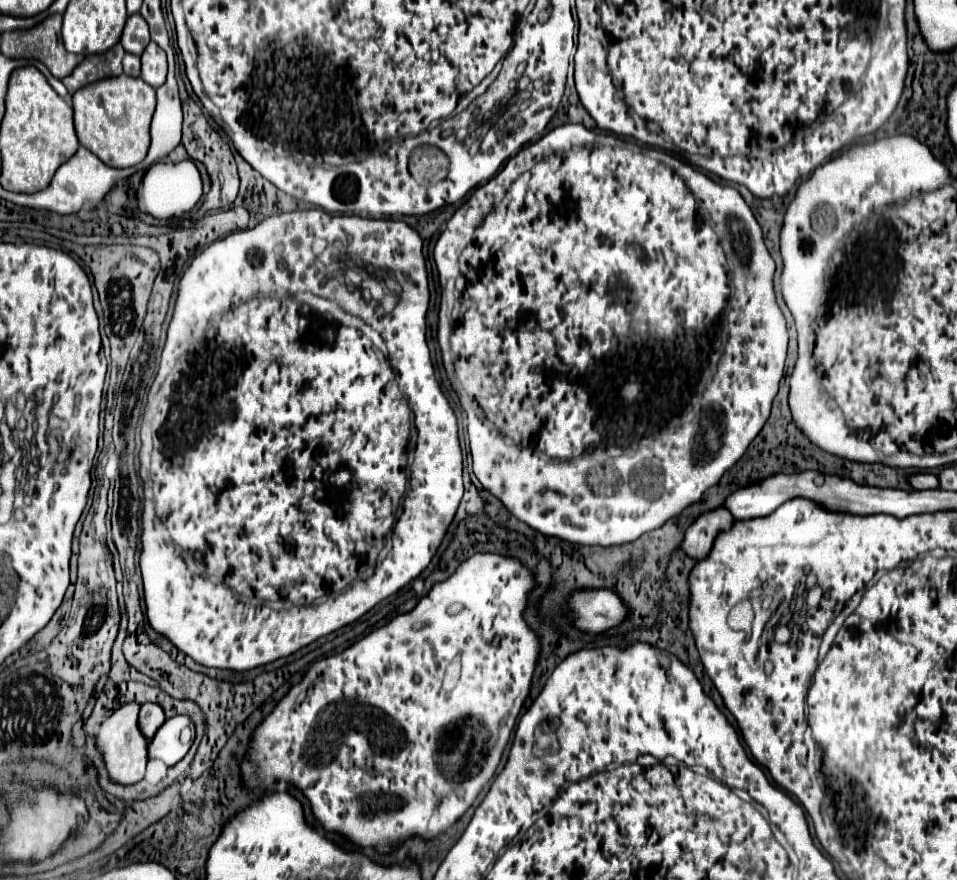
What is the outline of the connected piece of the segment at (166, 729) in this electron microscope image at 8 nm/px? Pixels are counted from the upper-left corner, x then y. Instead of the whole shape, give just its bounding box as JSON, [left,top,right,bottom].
[149,715,195,767]

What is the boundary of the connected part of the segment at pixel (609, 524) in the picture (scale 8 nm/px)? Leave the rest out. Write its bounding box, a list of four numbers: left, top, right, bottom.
[435,125,787,547]

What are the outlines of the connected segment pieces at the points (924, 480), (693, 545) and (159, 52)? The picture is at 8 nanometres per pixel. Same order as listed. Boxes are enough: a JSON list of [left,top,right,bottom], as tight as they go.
[[909,473,939,489],[681,509,735,561],[141,43,167,87]]

